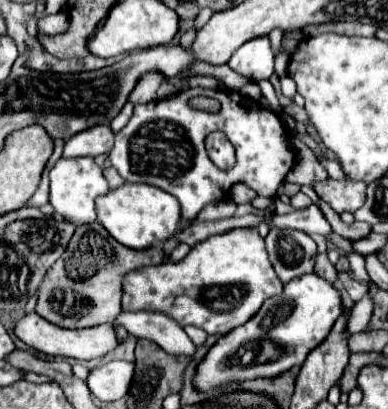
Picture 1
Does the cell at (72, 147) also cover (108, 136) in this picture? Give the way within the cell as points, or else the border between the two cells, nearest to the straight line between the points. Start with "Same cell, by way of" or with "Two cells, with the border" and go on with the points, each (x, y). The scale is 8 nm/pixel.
Same cell, by way of (90, 138)

